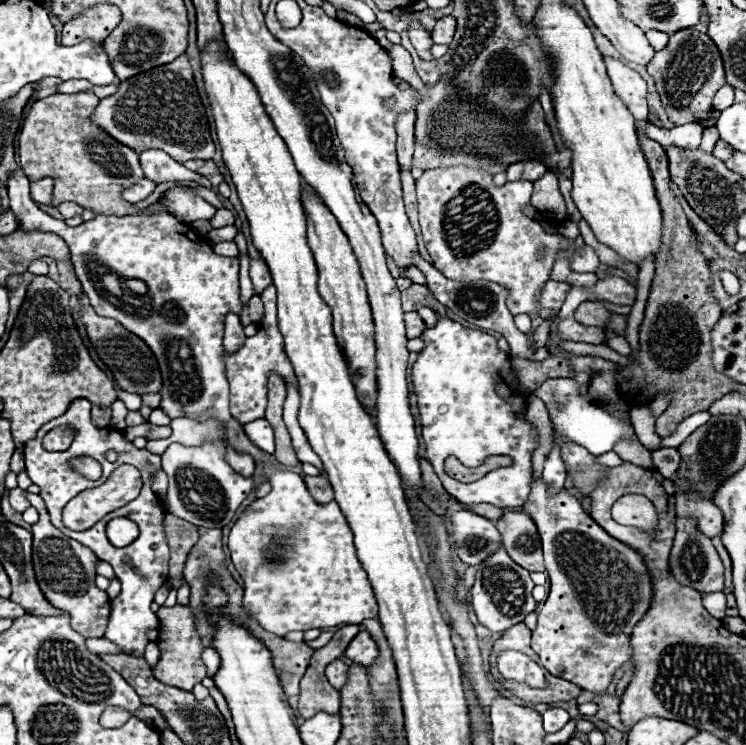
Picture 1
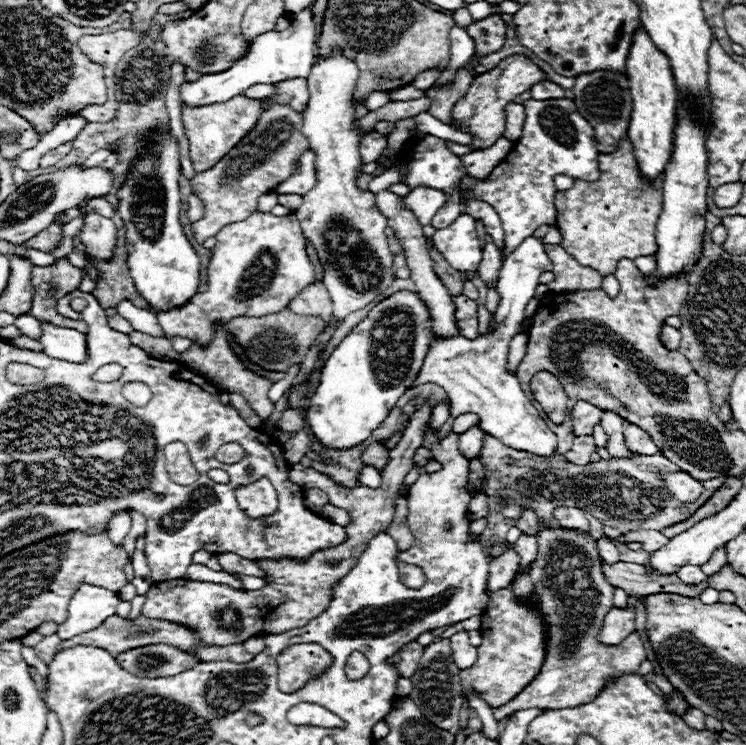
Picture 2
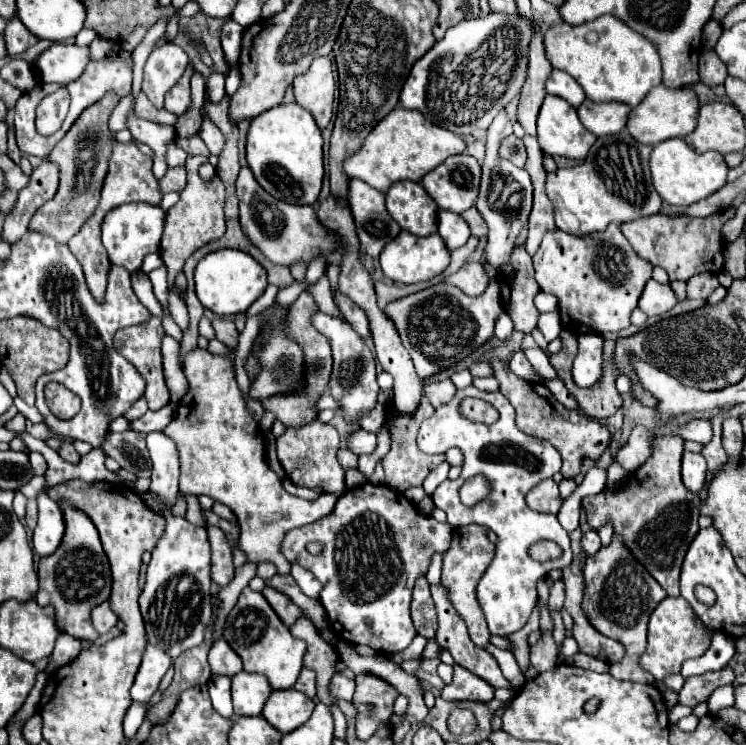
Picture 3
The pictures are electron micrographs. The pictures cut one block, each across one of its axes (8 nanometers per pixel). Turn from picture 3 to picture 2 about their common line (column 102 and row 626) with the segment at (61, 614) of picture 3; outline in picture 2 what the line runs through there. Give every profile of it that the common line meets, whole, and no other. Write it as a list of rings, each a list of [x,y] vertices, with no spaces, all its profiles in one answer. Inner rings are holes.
[[[546,528],[540,530],[536,540],[538,560],[530,566],[528,576],[518,576],[514,580],[514,590],[516,596],[524,598],[528,598],[534,590],[538,592],[538,604],[550,624],[548,656],[532,684],[528,684],[508,704],[494,708],[494,718],[498,722],[512,712],[526,708],[570,708],[592,702],[612,678],[636,672],[642,660],[646,660],[638,634],[630,634],[618,646],[604,646],[596,640],[604,616],[612,610],[614,588],[602,576],[600,554],[590,534],[584,536],[578,530]]]

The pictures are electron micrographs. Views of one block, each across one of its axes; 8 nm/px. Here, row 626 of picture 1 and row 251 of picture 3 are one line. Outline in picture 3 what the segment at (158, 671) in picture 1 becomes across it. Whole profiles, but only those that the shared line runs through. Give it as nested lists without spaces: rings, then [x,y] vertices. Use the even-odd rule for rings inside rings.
[[[199,155],[188,156],[186,170],[188,170],[188,184],[180,192],[180,200],[176,206],[172,206],[166,214],[166,226],[160,240],[160,256],[164,260],[164,266],[168,268],[168,282],[170,288],[174,286],[174,278],[178,272],[182,272],[184,262],[204,244],[210,240],[218,240],[224,234],[224,184],[216,176],[212,182],[204,182],[198,176]]]

